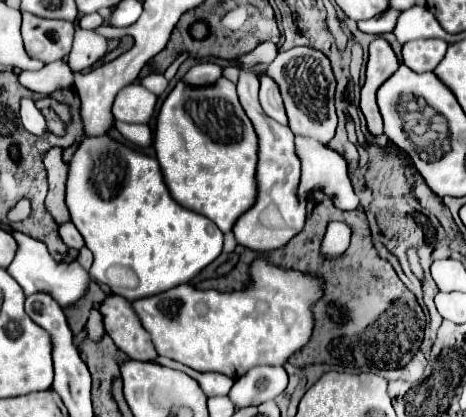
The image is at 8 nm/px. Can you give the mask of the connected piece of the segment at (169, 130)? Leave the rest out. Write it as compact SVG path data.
M220 78L212 86L190 86L178 82L160 106L154 130L154 150L158 144L158 162L164 174L164 182L172 198L188 210L208 216L224 234L228 234L234 222L244 214L256 200L256 160L258 160L258 138L252 122L244 114L234 84Z

